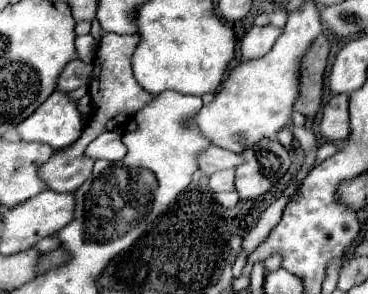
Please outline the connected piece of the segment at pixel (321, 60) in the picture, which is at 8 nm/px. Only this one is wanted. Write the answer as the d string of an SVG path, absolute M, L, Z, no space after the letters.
M319 36L307 56L303 58L303 76L301 76L301 96L295 110L305 118L313 118L321 108L323 100L323 74L329 58L329 40Z

